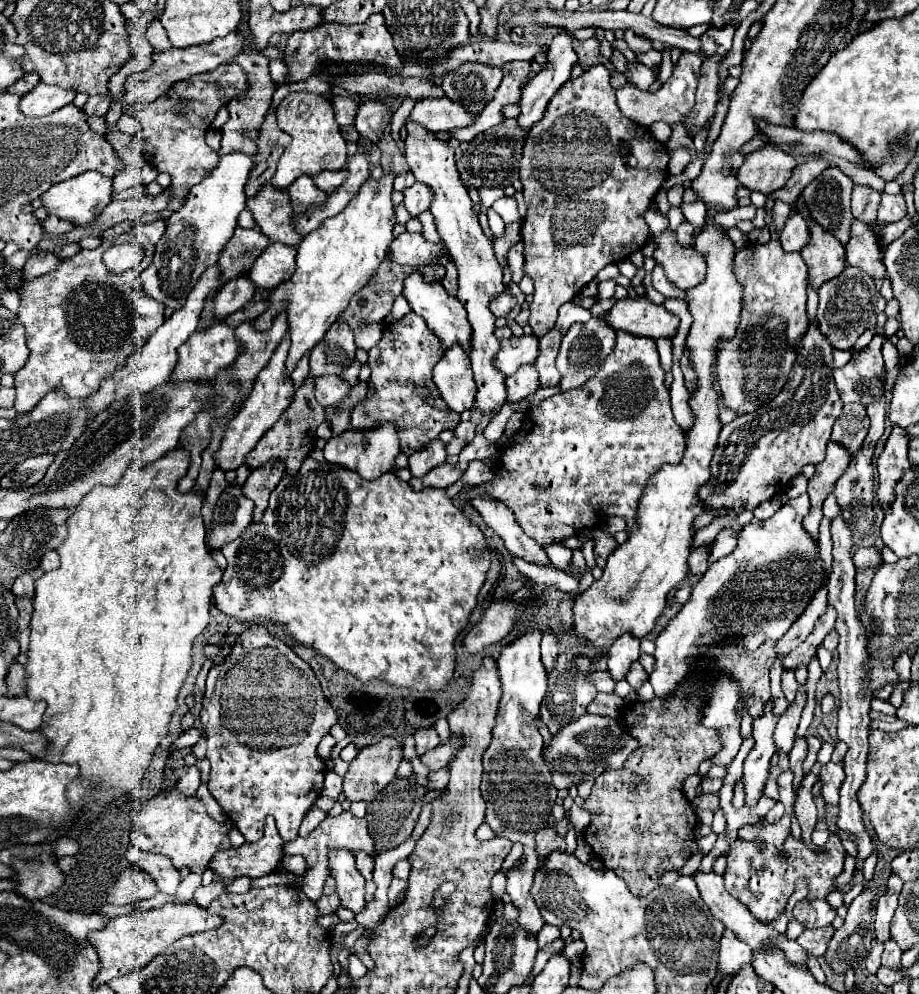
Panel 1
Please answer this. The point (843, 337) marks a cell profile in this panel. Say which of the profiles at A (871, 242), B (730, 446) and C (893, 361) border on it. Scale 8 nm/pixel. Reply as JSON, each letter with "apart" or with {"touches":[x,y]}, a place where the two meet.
{"A":{"touches":[861,269]},"B":{"touches":[825,335]},"C":"apart"}

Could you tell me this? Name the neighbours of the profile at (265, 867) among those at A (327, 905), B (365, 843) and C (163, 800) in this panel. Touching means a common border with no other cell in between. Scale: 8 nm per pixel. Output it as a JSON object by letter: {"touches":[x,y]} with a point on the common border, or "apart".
{"A":"apart","B":{"touches":[282,849]},"C":{"touches":[217,854]}}

